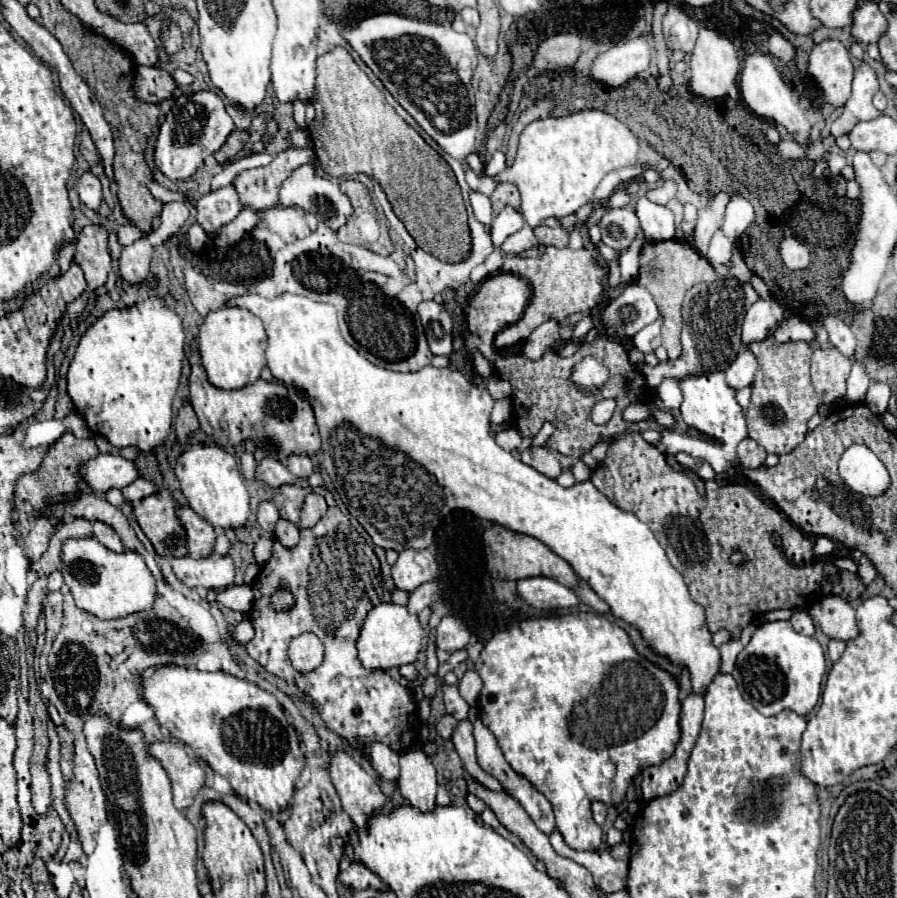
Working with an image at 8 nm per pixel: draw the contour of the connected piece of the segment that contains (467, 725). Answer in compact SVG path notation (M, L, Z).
M463 720L459 722L459 725L452 734L451 742L455 744L455 750L457 754L461 756L463 760L463 766L465 770L469 772L471 778L475 778L477 782L481 782L485 788L489 790L495 790L495 792L505 792L505 788L501 786L499 780L495 780L493 776L485 774L477 760L475 760L475 740L473 737L473 726L469 720Z

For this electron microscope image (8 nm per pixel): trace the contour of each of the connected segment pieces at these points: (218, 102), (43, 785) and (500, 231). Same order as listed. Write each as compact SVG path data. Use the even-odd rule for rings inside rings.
M195 92L183 94L175 100L171 112L167 114L165 122L161 124L161 132L157 136L153 160L155 168L163 172L169 180L187 180L191 178L203 160L215 154L233 132L233 120L225 112L223 100L215 92Z
M37 722L37 738L31 754L31 794L33 794L33 806L37 814L45 814L51 806L51 782L45 770L47 742L49 740L47 736L43 736L43 726L39 726Z
M511 206L503 208L499 216L493 218L493 226L491 226L491 240L493 246L501 246L511 234L515 234L519 230L519 226L523 226L523 216L521 212L513 210Z

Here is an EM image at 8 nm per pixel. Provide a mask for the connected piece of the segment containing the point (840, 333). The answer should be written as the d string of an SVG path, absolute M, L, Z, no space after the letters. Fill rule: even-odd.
M827 316L825 318L825 330L829 332L829 340L831 344L849 360L853 360L855 356L855 348L857 348L857 342L855 342L855 336L851 332L851 328L837 316Z

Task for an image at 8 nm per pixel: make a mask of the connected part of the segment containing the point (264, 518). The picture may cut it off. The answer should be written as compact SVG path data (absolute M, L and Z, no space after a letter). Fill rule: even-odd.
M261 502L261 504L259 504L259 514L257 514L259 526L261 526L263 530L267 530L267 532L273 534L277 520L279 520L279 512L277 512L275 504L273 504L273 502Z

